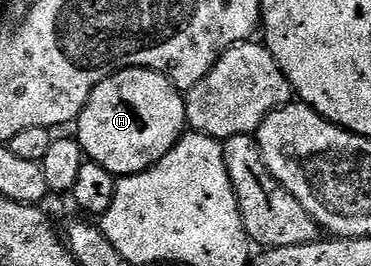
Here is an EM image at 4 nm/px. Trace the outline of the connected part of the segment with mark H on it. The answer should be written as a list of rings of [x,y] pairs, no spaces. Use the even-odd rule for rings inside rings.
[[[126,68],[115,76],[109,76],[92,90],[90,101],[84,106],[76,121],[76,139],[83,153],[93,163],[104,166],[114,177],[138,175],[148,171],[173,150],[187,131],[186,101],[183,93],[175,88],[163,72],[154,72],[150,68]]]

